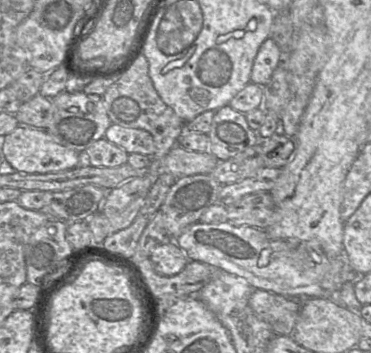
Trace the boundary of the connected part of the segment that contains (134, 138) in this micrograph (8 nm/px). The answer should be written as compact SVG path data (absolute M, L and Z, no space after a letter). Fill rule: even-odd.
M111 124L106 130L104 138L123 148L128 154L139 153L152 157L155 152L153 136L143 129L127 128Z

